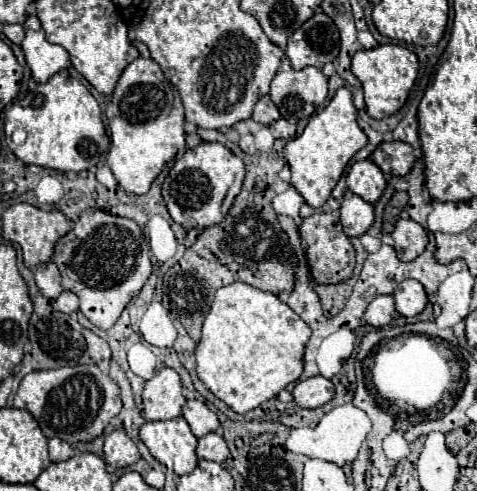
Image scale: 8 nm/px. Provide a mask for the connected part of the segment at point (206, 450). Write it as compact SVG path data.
M210 432L198 440L196 454L198 454L198 458L204 458L204 460L224 462L230 456L230 450L228 450L228 446L220 434Z

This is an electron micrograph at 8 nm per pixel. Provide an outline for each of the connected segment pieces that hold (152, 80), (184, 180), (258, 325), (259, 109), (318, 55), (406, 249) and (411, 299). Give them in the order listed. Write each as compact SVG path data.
M152 58L134 60L120 76L112 100L106 108L110 126L110 150L106 164L118 184L130 194L146 194L152 180L180 148L186 148L184 108L176 88L164 78L162 68Z
M200 142L196 148L186 150L186 154L174 162L164 184L162 196L172 220L180 226L204 230L216 226L232 206L240 192L244 180L244 162L232 154L224 144Z
M244 282L222 286L214 294L212 308L202 324L202 338L196 346L198 378L216 398L228 404L234 412L244 414L248 410L254 410L262 402L274 398L290 382L298 380L304 368L302 356L304 356L304 346L310 338L310 332L312 330L308 328L308 324L290 306L280 302L276 294L262 292Z
M262 96L262 98L258 98L258 102L256 102L256 106L254 106L252 118L254 118L256 122L260 122L260 124L270 124L270 122L274 122L274 120L280 118L280 112L278 112L278 108L274 106L274 102L272 102L270 96Z
M316 12L306 20L290 38L286 46L286 58L292 68L302 70L306 66L322 68L326 62L332 62L340 52L338 28L330 16Z
M398 220L392 232L394 250L402 262L410 262L420 256L428 244L428 232L414 220Z
M404 280L402 284L398 284L392 296L396 300L396 310L406 318L420 314L428 304L424 286L418 280Z

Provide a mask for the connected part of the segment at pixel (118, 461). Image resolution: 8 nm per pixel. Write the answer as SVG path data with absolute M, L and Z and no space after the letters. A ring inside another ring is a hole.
M114 430L104 440L104 460L112 468L126 468L140 460L140 452L124 430Z

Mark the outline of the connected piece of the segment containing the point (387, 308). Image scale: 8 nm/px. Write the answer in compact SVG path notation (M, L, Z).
M376 296L370 302L370 306L366 308L364 320L366 320L366 324L370 324L374 328L382 328L382 326L392 322L392 314L394 314L392 296Z

